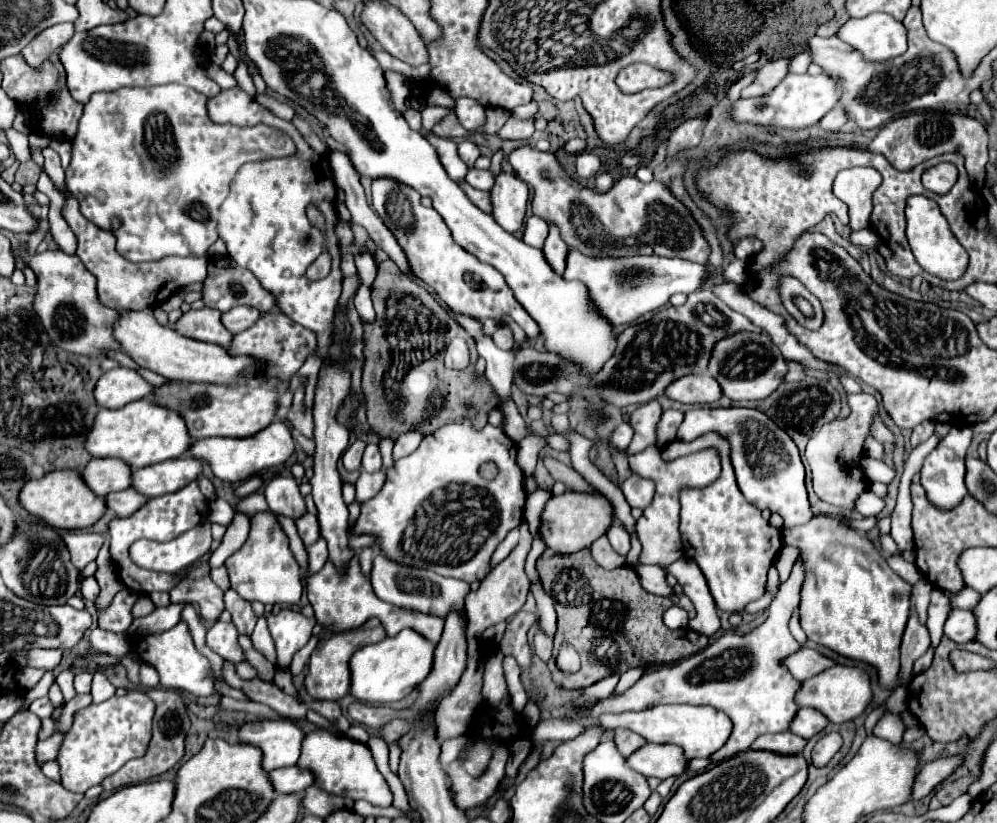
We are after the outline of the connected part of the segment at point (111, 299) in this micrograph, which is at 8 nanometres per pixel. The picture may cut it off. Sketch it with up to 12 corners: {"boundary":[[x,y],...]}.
{"boundary":[[59,155],[43,171],[65,195],[77,257],[111,309],[153,309],[207,277],[205,257],[131,263],[115,235],[81,215]]}

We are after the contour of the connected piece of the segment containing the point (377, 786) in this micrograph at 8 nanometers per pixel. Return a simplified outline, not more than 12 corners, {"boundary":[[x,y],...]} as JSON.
{"boundary":[[323,729],[297,765],[327,793],[389,807],[369,747]]}

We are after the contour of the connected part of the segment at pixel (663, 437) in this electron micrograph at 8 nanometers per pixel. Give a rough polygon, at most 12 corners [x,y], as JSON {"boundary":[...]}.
{"boundary":[[663,411],[657,423],[655,447],[665,447],[677,437],[683,413]]}

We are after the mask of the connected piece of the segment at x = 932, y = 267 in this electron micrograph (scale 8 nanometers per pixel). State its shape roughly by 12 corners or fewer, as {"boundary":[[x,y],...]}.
{"boundary":[[907,199],[907,239],[917,263],[959,279],[967,251],[933,199]]}

